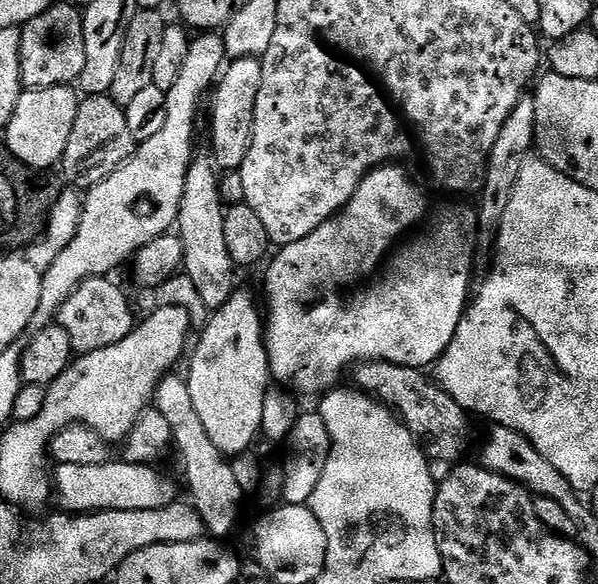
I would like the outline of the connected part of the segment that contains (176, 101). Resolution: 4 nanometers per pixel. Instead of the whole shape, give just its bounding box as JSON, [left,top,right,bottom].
[31,31,224,330]

